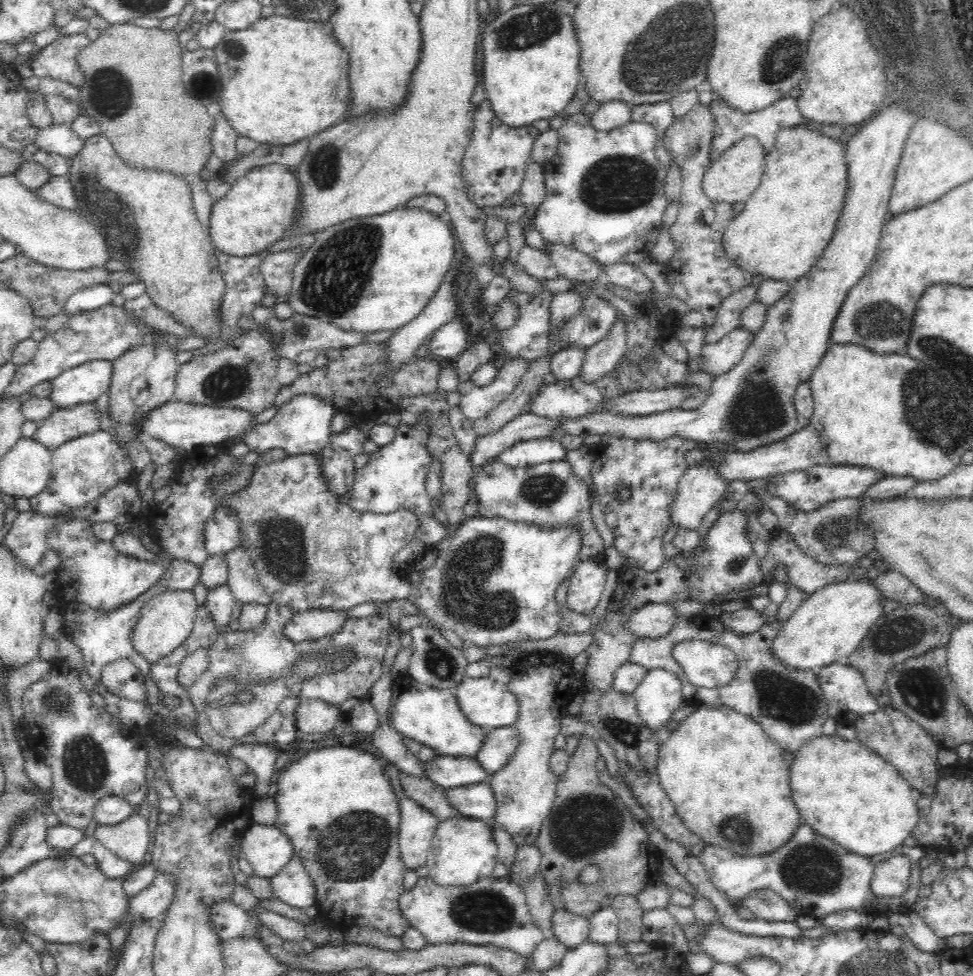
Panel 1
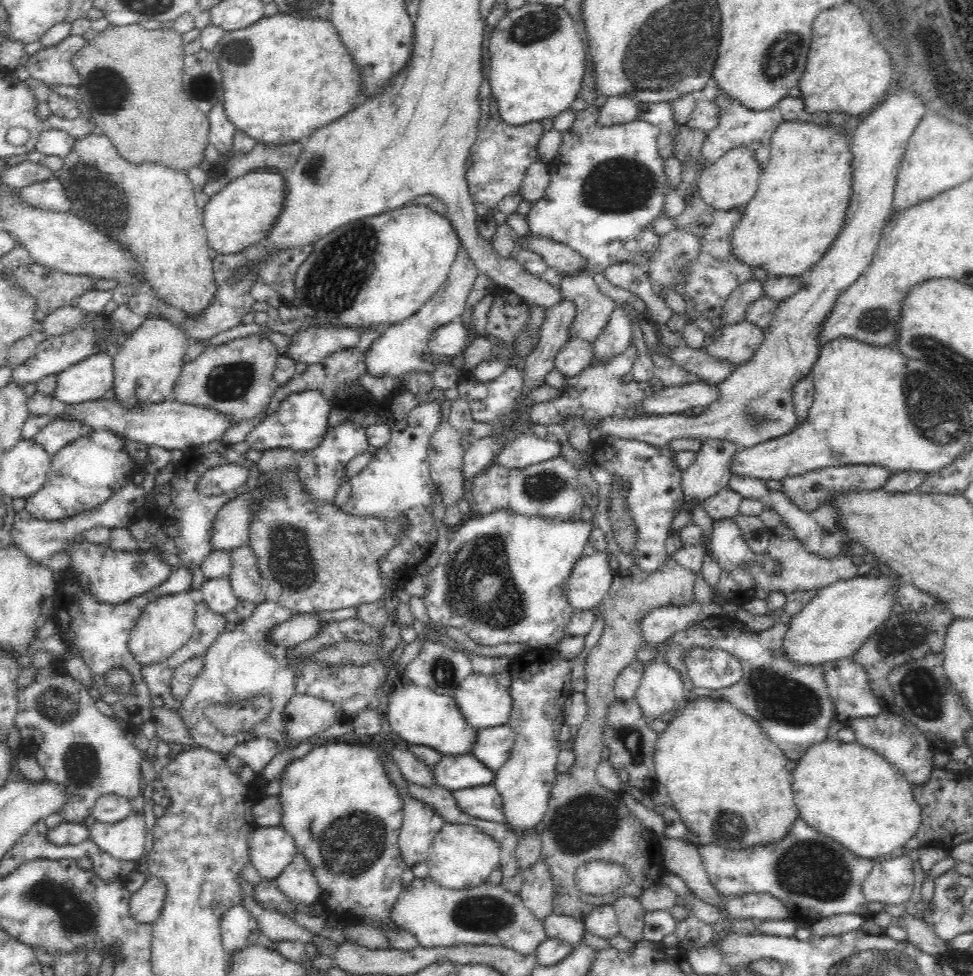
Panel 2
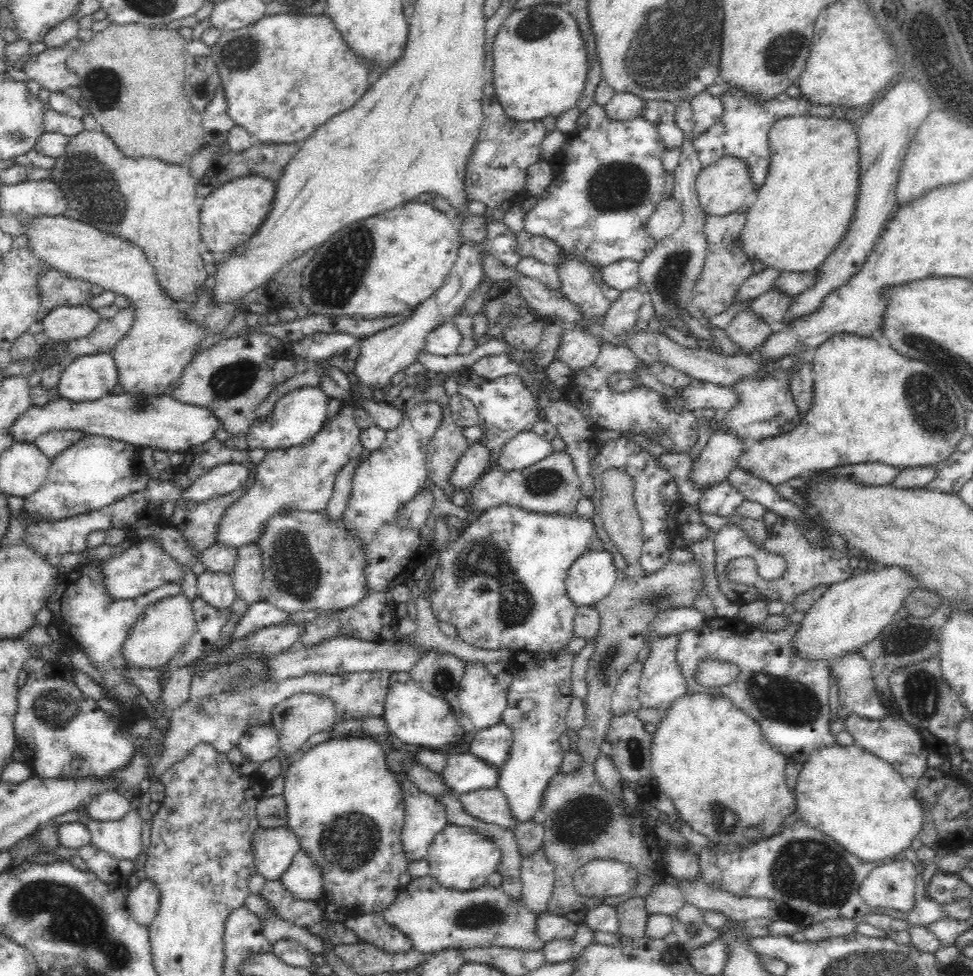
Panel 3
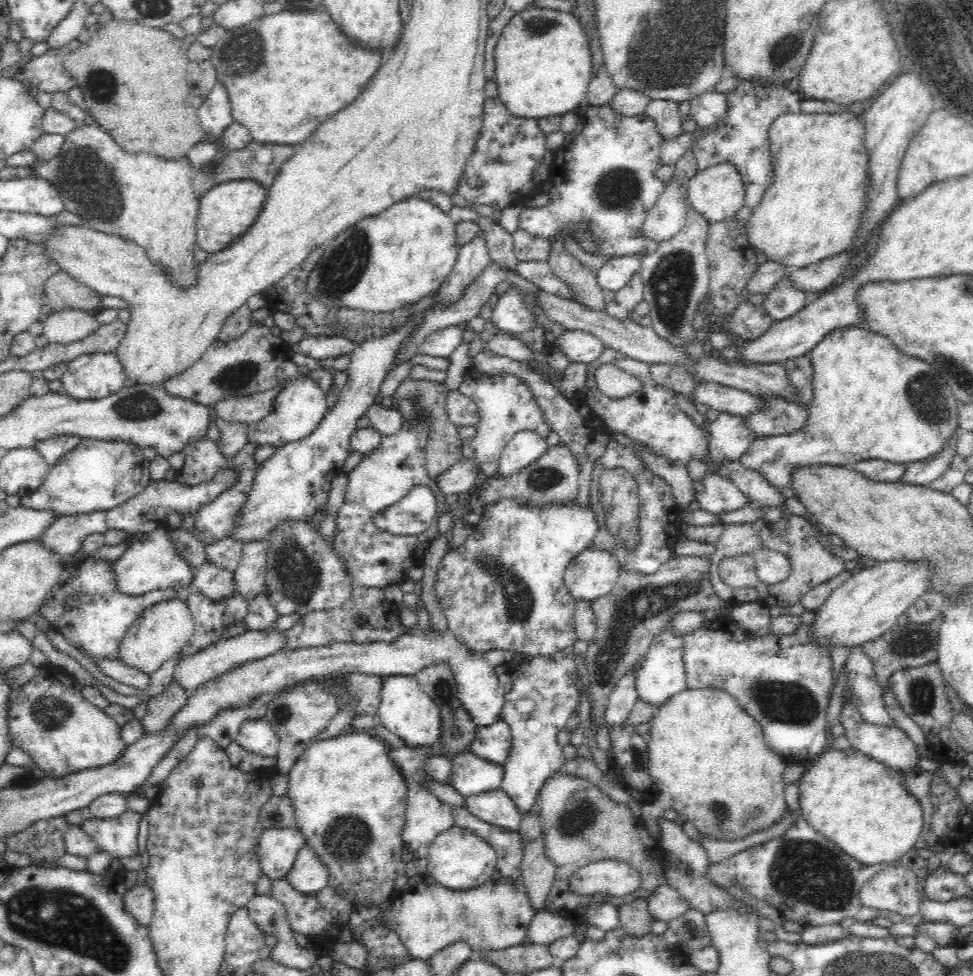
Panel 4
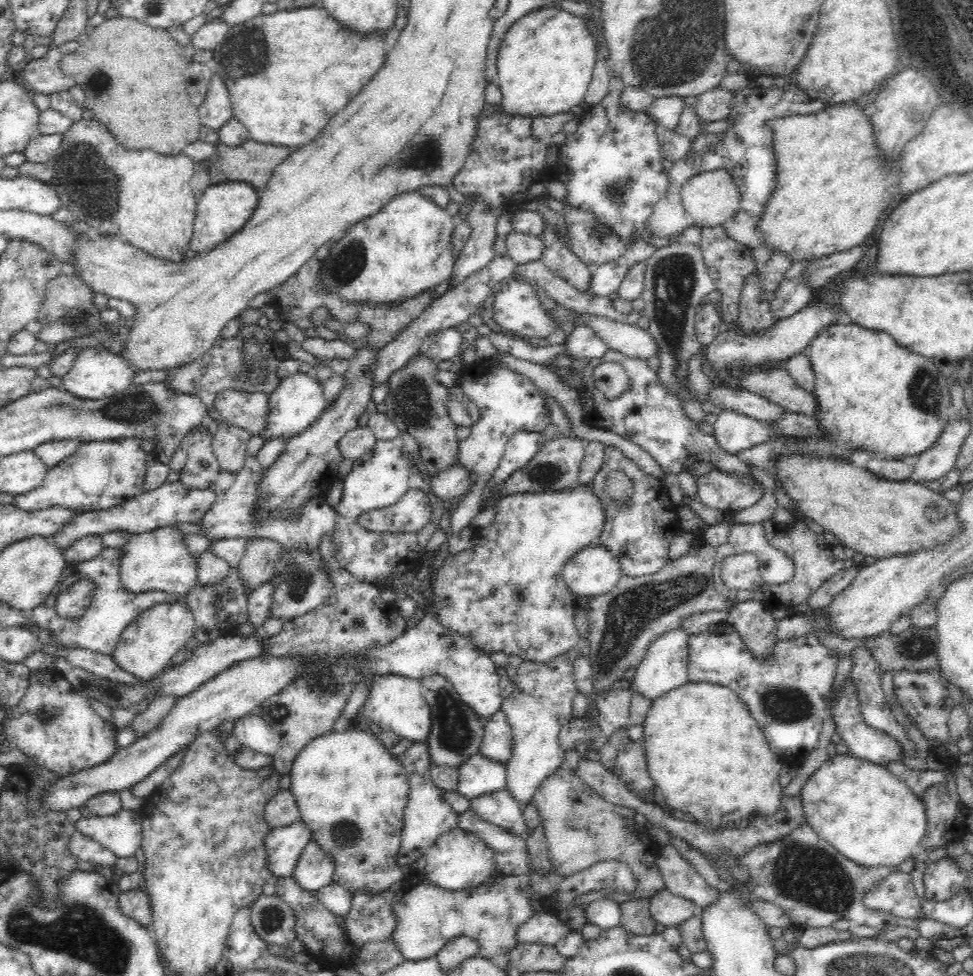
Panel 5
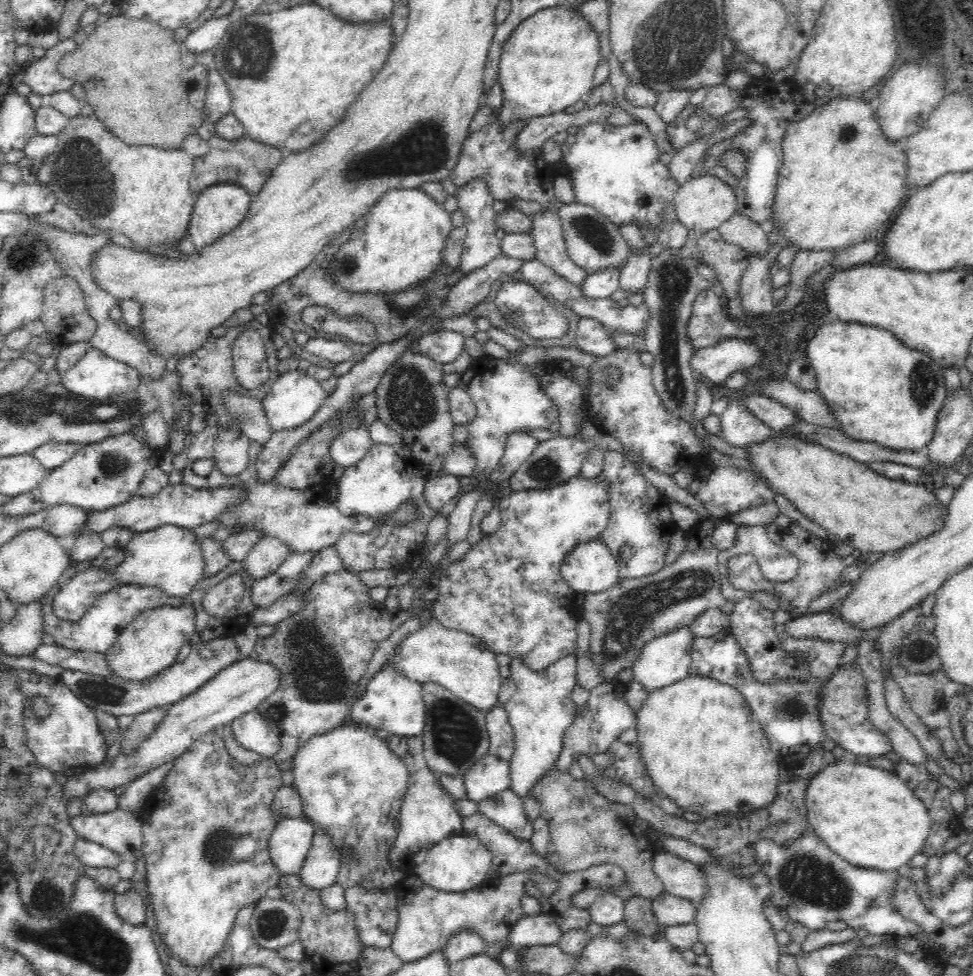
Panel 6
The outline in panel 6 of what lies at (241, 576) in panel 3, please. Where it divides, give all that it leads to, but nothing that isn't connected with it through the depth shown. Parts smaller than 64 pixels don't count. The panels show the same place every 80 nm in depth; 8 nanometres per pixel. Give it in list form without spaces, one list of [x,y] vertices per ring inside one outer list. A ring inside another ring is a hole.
[[[264,536],[253,547],[242,564],[252,574],[254,580],[264,578],[278,570],[282,562],[294,553],[289,544],[275,536]]]

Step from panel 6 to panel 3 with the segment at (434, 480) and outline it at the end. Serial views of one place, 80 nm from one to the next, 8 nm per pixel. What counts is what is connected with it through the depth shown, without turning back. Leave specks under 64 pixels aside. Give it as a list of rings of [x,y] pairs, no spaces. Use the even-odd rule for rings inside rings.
[[[471,442],[450,472],[448,483],[454,490],[470,488],[489,469],[490,453],[484,445]]]

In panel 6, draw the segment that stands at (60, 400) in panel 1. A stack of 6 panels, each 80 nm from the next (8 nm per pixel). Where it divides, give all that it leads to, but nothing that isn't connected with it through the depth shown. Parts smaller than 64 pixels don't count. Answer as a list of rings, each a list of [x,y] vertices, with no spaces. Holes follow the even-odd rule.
[[[93,347],[70,370],[66,370],[61,375],[61,384],[70,392],[85,399],[107,400],[112,395],[124,396],[134,392],[141,382],[143,382],[143,378],[134,367],[110,358]]]

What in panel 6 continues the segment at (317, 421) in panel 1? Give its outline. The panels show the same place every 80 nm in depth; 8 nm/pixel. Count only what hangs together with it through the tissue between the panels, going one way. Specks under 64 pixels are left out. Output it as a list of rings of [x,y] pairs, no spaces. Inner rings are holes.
[[[296,369],[280,373],[278,378],[274,380],[270,392],[265,394],[261,400],[267,422],[273,432],[276,432],[276,430],[298,427],[304,422],[310,421],[310,418],[324,403],[326,396],[327,394],[322,389],[320,381],[312,378],[305,370]]]

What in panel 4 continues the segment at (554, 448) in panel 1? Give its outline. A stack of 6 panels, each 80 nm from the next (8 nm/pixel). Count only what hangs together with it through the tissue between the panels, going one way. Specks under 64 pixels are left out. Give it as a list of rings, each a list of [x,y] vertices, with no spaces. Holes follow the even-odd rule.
[[[534,431],[514,434],[499,458],[497,474],[508,476],[534,462],[548,448],[546,437]]]

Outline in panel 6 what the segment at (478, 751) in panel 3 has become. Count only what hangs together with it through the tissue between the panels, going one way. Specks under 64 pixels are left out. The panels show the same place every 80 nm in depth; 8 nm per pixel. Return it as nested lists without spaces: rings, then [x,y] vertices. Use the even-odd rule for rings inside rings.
[[[496,704],[485,717],[490,737],[489,754],[510,762],[514,754],[515,732],[509,723],[505,707]]]

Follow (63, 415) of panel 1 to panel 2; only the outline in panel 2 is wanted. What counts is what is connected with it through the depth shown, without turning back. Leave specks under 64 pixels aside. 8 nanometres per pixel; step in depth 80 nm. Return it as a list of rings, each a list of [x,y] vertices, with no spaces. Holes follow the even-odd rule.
[[[56,418],[50,426],[38,432],[33,440],[52,457],[61,448],[91,431],[88,426],[83,426],[73,420],[61,422],[59,418]]]

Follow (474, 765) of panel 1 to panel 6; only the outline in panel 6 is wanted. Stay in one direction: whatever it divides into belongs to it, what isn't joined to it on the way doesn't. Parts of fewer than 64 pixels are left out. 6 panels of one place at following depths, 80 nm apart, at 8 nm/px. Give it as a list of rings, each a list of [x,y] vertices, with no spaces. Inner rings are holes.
[[[492,754],[478,760],[464,776],[468,799],[476,803],[510,790],[510,764]]]

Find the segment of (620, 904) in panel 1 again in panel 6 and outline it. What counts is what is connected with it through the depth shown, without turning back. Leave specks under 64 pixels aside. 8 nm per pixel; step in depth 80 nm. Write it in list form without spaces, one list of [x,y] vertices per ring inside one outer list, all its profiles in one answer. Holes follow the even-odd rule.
[[[633,897],[625,900],[623,921],[638,934],[650,936],[659,931],[650,899]]]

